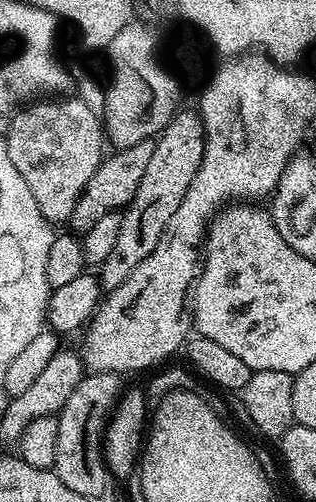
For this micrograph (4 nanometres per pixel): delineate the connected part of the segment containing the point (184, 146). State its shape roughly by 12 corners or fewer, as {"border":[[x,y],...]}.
{"border":[[180,109],[122,212],[97,271],[121,285],[161,241],[205,153],[198,110]]}

